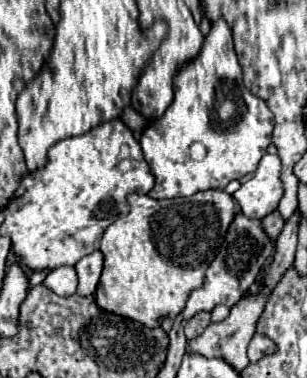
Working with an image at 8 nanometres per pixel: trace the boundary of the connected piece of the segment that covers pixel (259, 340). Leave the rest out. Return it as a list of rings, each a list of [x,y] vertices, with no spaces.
[[[255,334],[249,342],[249,360],[257,362],[267,354],[275,354],[275,342],[271,342],[271,338],[263,336],[263,334]]]

